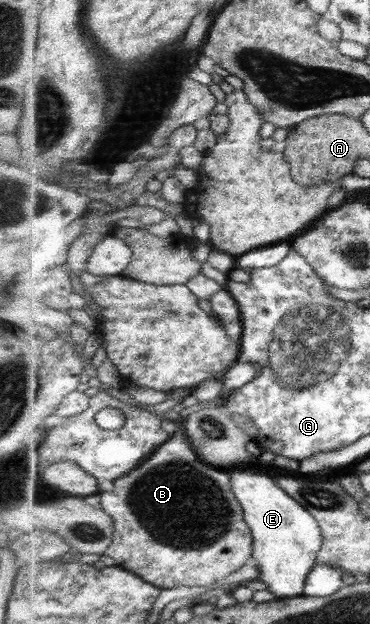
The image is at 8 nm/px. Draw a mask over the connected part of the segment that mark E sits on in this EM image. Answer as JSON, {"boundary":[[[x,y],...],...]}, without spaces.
{"boundary":[[[237,466],[226,468],[231,476],[231,487],[242,505],[246,523],[254,536],[253,558],[257,560],[258,579],[267,584],[267,590],[277,599],[293,598],[303,595],[307,578],[317,564],[318,552],[322,550],[324,541],[322,528],[318,521],[285,489],[281,488],[269,474],[243,470]]]}

